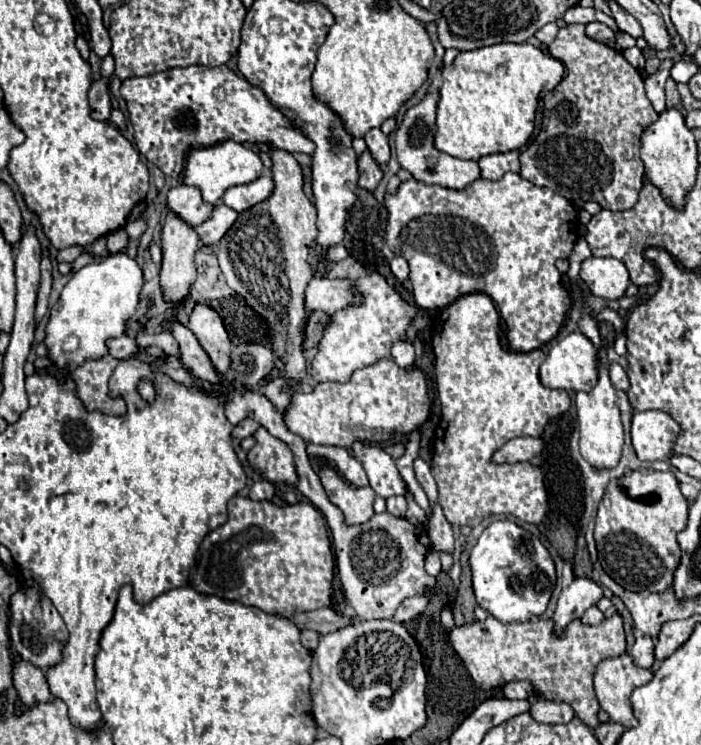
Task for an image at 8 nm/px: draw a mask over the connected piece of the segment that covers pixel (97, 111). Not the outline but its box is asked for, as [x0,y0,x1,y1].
[88,55,114,121]

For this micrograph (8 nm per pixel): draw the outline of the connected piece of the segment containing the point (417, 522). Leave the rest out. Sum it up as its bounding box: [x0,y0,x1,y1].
[405,489,429,529]

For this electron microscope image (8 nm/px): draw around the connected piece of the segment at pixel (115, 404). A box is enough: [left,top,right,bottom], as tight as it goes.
[70,355,126,415]

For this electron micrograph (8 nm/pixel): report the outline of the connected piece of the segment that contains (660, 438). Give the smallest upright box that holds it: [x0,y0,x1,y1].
[632,411,680,461]

